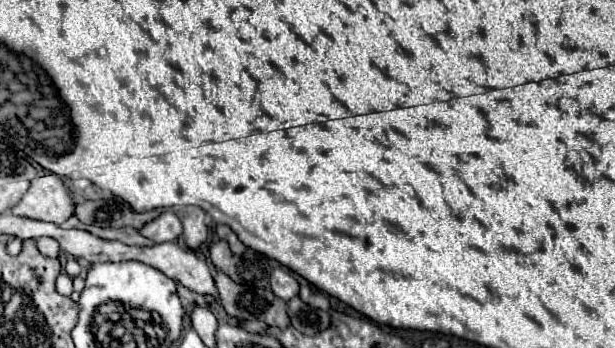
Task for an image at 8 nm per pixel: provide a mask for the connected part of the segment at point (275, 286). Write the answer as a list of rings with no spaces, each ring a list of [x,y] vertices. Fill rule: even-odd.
[[[276,267],[270,277],[272,293],[284,301],[290,301],[292,297],[298,295],[298,281],[292,277],[292,273],[284,267]]]

